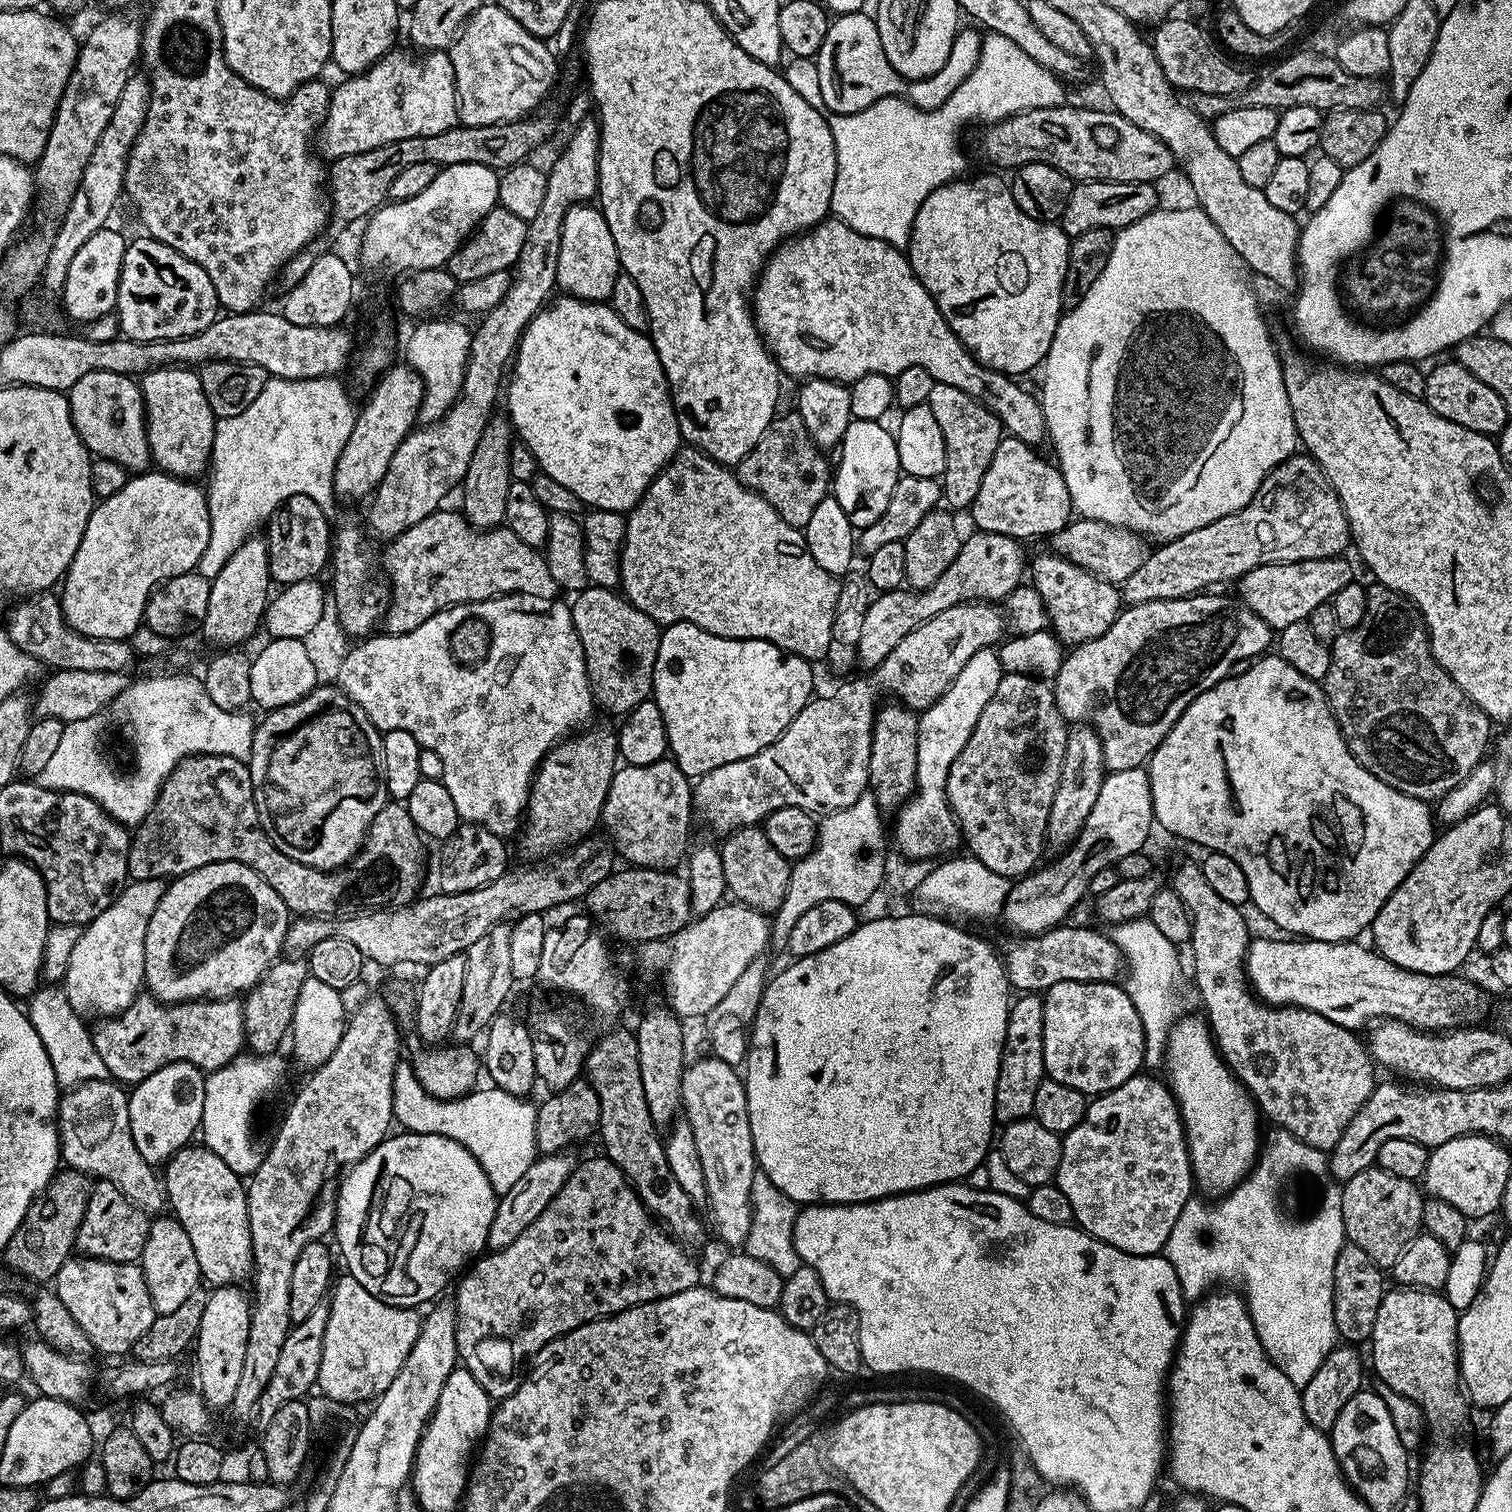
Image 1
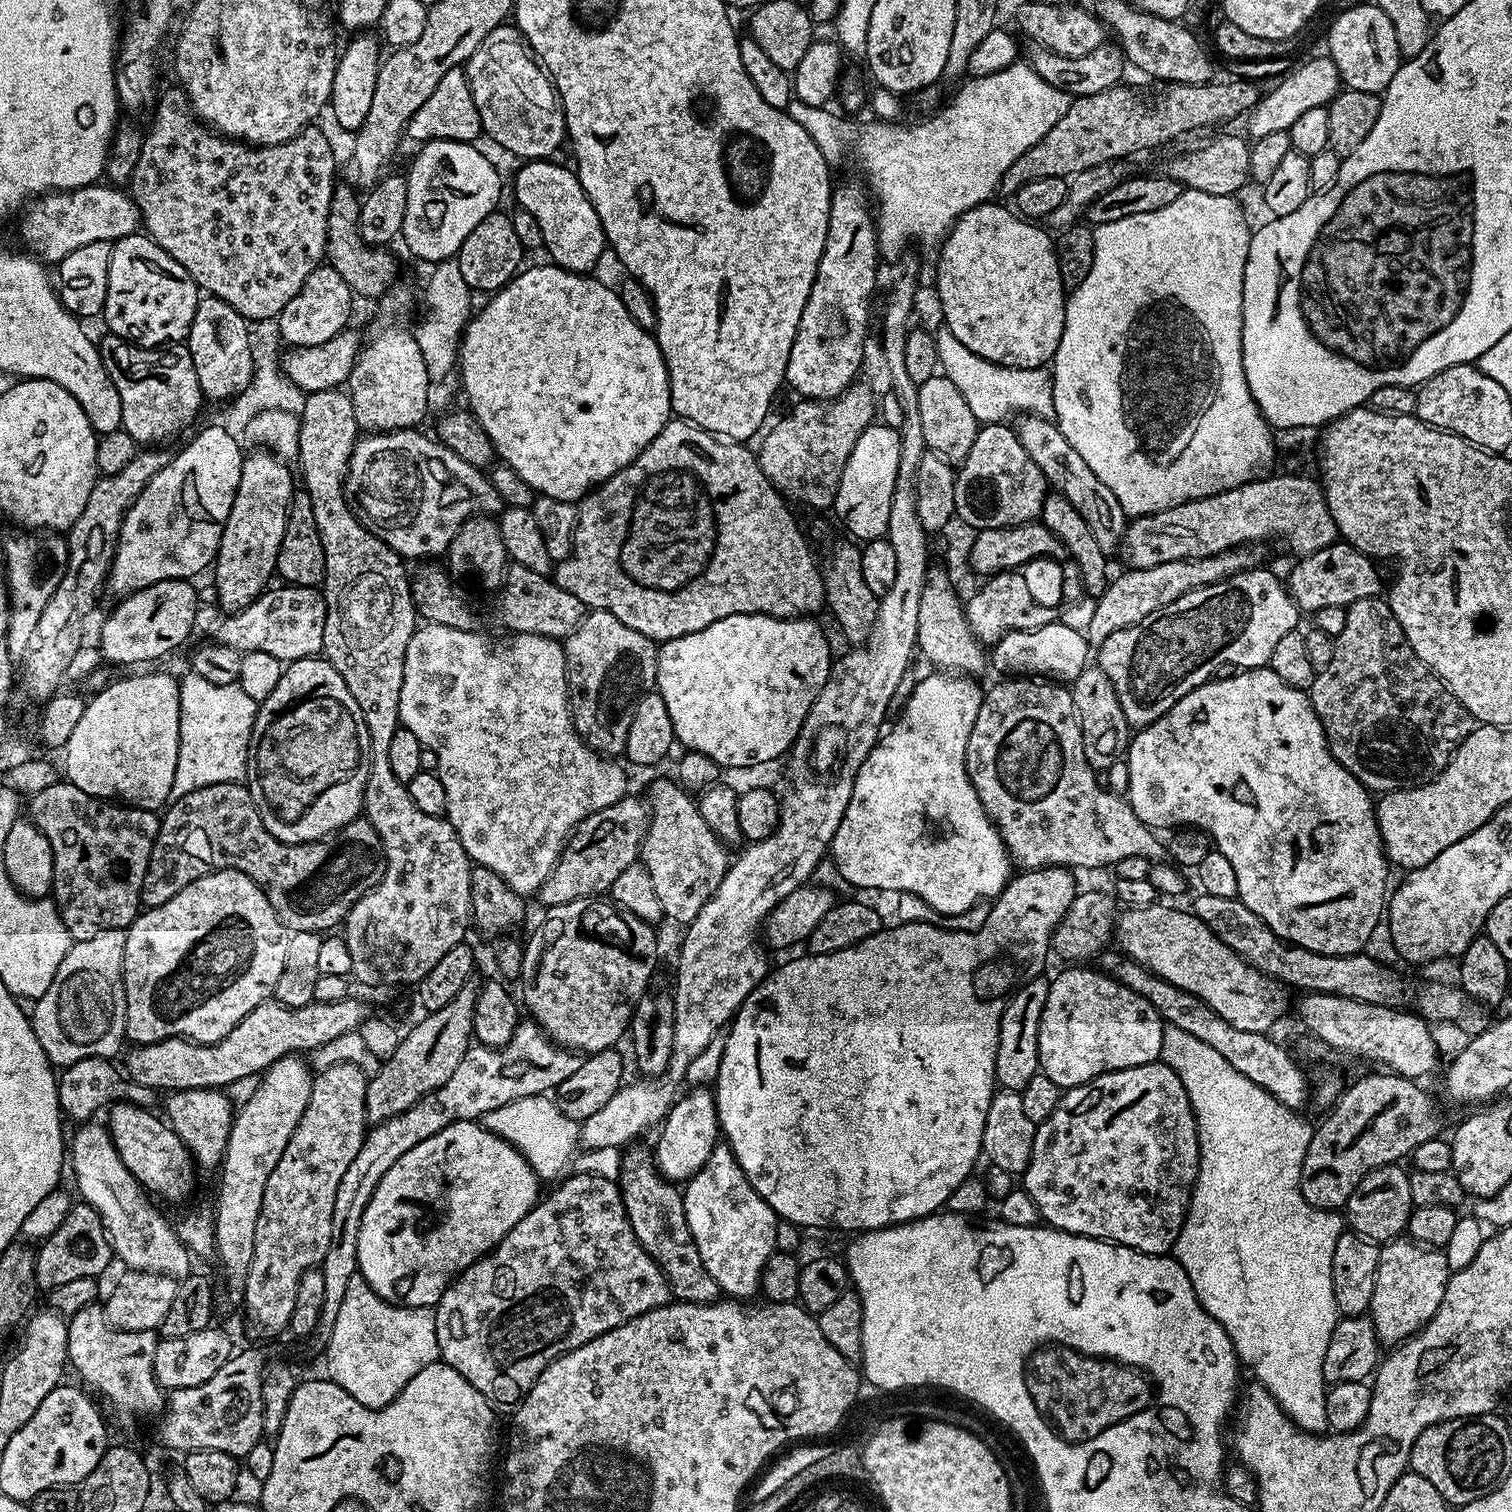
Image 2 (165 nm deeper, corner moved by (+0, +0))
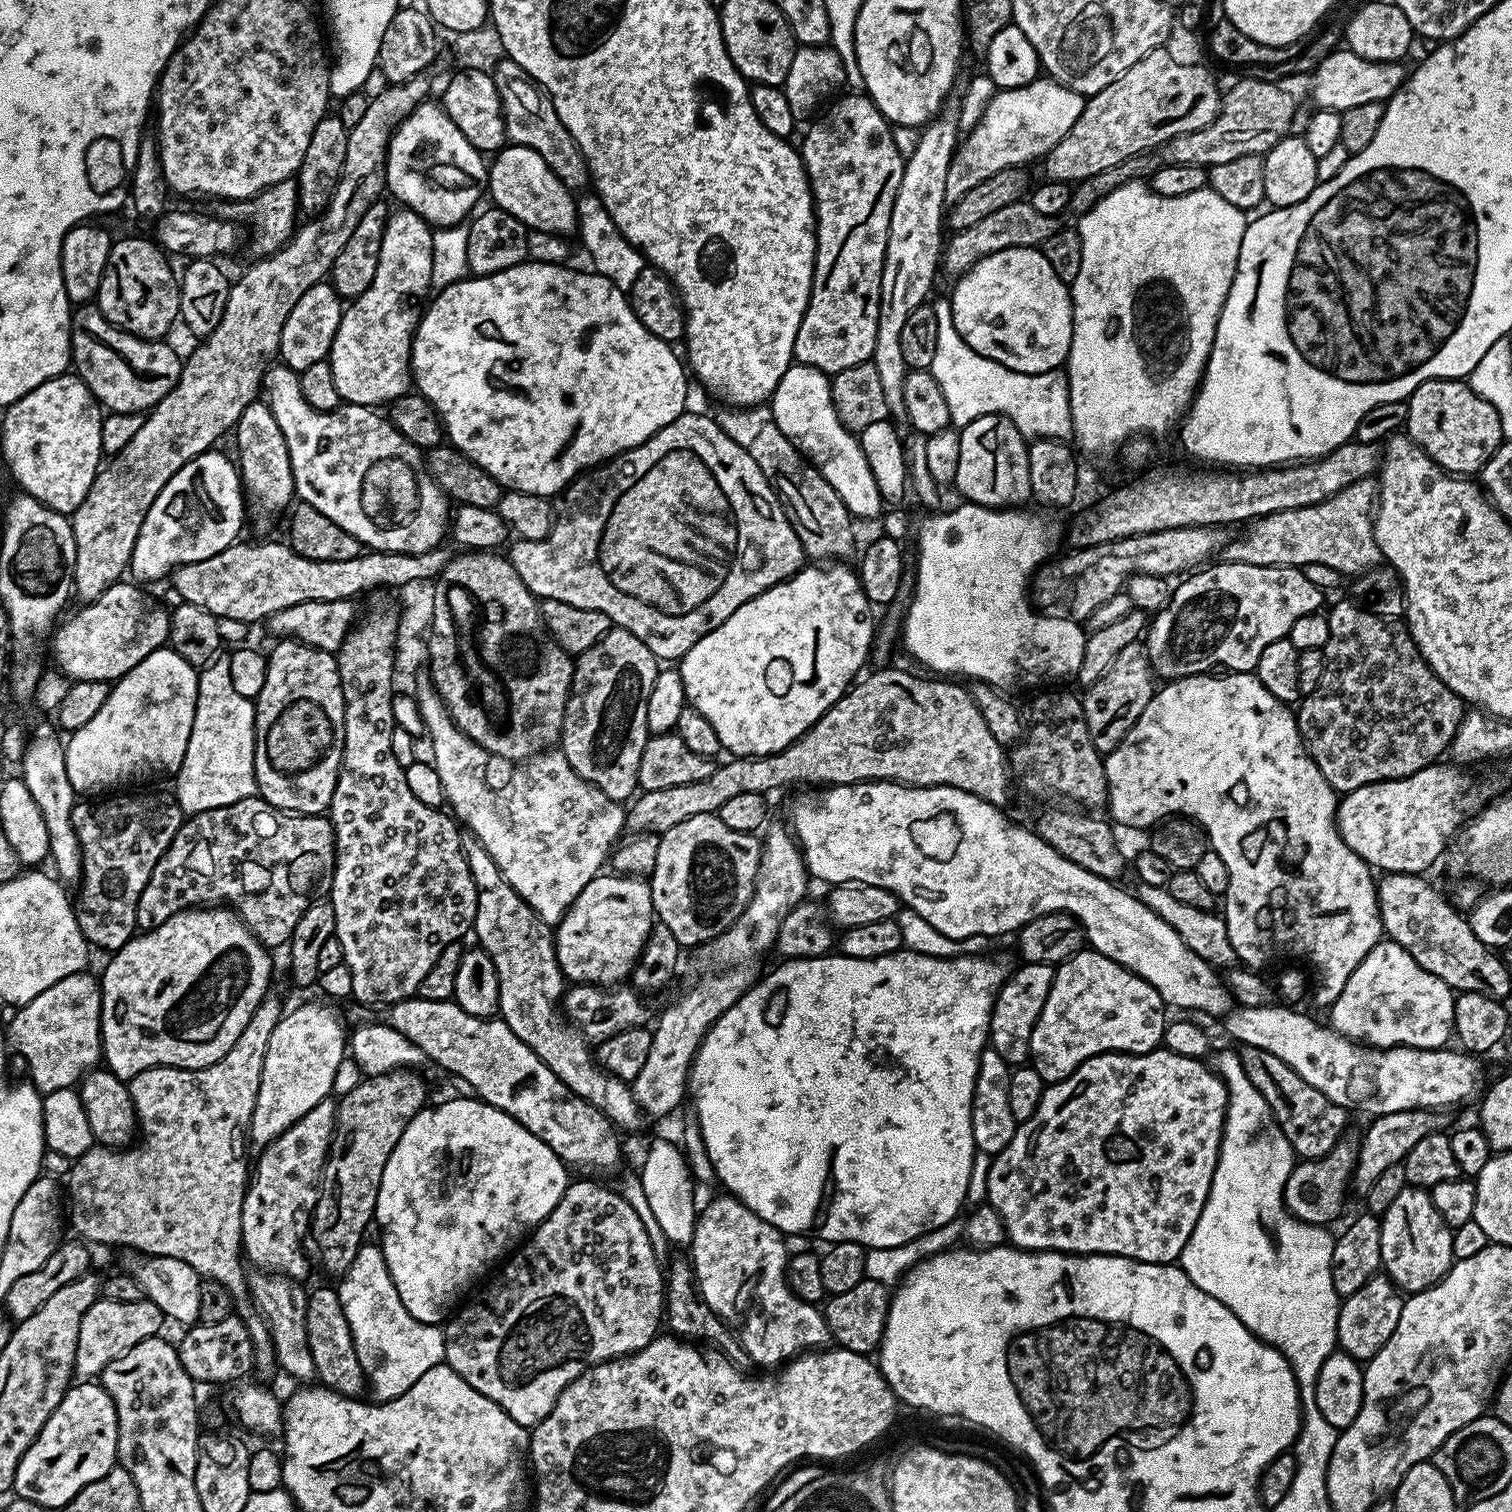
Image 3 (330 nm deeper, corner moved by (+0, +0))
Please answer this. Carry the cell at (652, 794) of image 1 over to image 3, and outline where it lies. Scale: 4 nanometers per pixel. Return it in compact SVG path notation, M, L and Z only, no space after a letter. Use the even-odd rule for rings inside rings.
M694 814L686 822L678 822L660 836L658 862L654 866L650 883L652 901L659 923L670 926L674 938L685 949L692 950L722 935L746 910L760 876L760 849L762 840L751 832L730 830L716 814Z

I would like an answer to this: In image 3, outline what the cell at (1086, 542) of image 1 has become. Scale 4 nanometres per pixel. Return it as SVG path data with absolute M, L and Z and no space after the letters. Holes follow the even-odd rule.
M1372 478L1359 480L1314 506L1282 510L1251 521L1243 529L1245 532L1223 549L1223 559L1238 564L1302 569L1307 569L1308 564L1317 564L1320 568L1333 568L1336 572L1363 574L1375 569L1382 560L1372 529L1377 503L1377 481Z

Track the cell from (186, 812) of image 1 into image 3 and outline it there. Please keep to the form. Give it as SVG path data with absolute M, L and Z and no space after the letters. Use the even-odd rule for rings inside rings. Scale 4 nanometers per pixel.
M259 794L250 798L242 798L238 802L230 802L230 806L218 806L205 812L197 812L189 815L181 824L178 834L170 842L170 846L162 854L158 866L150 874L150 882L146 882L146 890L142 890L142 898L138 898L138 918L136 927L140 930L157 928L162 926L174 914L184 912L187 908L197 906L231 906L236 915L247 924L261 944L269 950L275 948L283 949L291 941L294 934L294 926L298 926L298 918L306 914L306 910L311 904L317 903L321 898L327 897L332 890L332 871L336 868L336 835L332 829L332 821L327 815L303 816L297 812L283 812L280 808L275 808L270 802L266 802Z

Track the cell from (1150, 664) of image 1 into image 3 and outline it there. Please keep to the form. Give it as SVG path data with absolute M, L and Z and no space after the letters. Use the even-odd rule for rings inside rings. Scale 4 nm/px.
M1235 562L1219 563L1209 563L1207 566L1204 566L1209 566L1209 568L1201 567L1199 570L1193 571L1187 578L1184 578L1189 578L1189 580L1182 581L1180 585L1177 583L1172 589L1172 600L1170 603L1161 612L1155 613L1147 625L1146 647L1148 650L1148 663L1151 664L1153 673L1159 679L1161 676L1161 681L1181 680L1187 676L1208 674L1213 670L1219 669L1216 668L1219 664L1224 667L1221 669L1231 670L1232 672L1252 672L1258 666L1258 658L1262 658L1262 650L1266 650L1266 646L1270 646L1270 642L1278 642L1285 639L1290 626L1294 626L1294 622L1298 622L1298 618L1302 618L1302 614L1321 611L1322 605L1320 603L1323 602L1324 596L1320 593L1319 586L1307 576L1309 573L1305 569L1287 568L1286 566L1254 566L1253 564L1238 564Z

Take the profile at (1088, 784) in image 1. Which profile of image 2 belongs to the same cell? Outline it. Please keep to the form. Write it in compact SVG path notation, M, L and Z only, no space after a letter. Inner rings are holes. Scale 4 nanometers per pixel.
M1098 666L1084 668L1082 674L1078 674L1078 678L1071 681L1070 691L1076 717L1082 730L1082 746L1086 754L1086 762L1097 770L1107 770L1115 760L1121 759L1127 753L1130 743L1130 725L1126 714L1122 714L1122 702L1118 702L1118 694L1114 690L1110 678L1106 678L1106 674Z

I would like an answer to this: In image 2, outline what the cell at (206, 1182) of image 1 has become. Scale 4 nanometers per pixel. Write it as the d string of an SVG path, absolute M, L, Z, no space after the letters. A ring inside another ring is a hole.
M116 1102L107 1109L106 1127L112 1135L118 1158L122 1158L126 1170L149 1193L161 1196L164 1200L184 1200L196 1188L198 1165L192 1158L192 1152L178 1138L171 1124L160 1120L154 1111L136 1104Z

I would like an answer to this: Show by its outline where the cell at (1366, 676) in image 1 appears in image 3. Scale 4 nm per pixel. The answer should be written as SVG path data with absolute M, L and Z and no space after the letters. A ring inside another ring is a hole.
M1351 599L1348 600L1340 600L1332 609L1327 609L1326 615L1330 622L1330 638L1322 650L1324 653L1322 682L1318 682L1318 690L1314 690L1308 696L1303 697L1295 709L1296 725L1304 743L1304 749L1308 751L1310 758L1314 758L1318 770L1322 770L1322 778L1326 778L1326 782L1330 782L1330 786L1338 794L1353 792L1358 790L1358 786L1366 786L1370 782L1406 778L1410 774L1422 770L1427 764L1439 761L1443 757L1440 755L1443 752L1445 755L1449 751L1452 739L1456 736L1456 730L1461 720L1464 719L1466 711L1465 701L1456 696L1454 690L1450 690L1450 686L1446 686L1442 682L1442 678L1438 678L1438 674L1434 674L1434 670L1430 670L1430 666L1422 658L1414 638L1408 632L1407 623L1396 618L1379 616L1367 607L1361 606Z

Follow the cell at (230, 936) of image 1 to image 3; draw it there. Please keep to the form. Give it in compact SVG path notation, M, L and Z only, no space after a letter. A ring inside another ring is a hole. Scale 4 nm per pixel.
M197 906L187 908L184 912L174 914L162 926L149 928L132 937L126 946L111 953L108 965L104 968L104 976L99 977L102 1010L100 1011L100 1050L107 1071L113 1072L119 1080L133 1080L142 1070L151 1068L205 1068L218 1062L242 1038L242 1030L246 1030L246 1022L254 1018L254 1010L269 995L268 983L272 980L272 960L269 949L261 944L259 938L250 931L247 924L228 906Z

